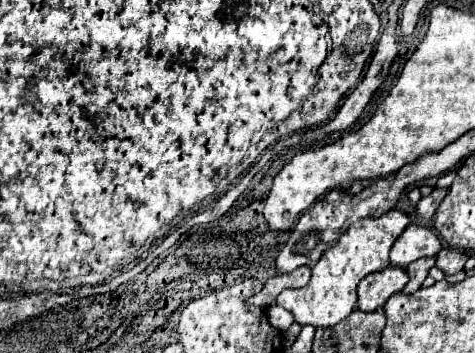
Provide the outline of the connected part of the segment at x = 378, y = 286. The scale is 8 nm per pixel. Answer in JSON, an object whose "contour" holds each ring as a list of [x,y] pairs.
{"contour":[[[388,266],[376,274],[368,274],[358,284],[358,310],[374,312],[386,304],[386,300],[400,292],[408,282],[404,268]]]}

